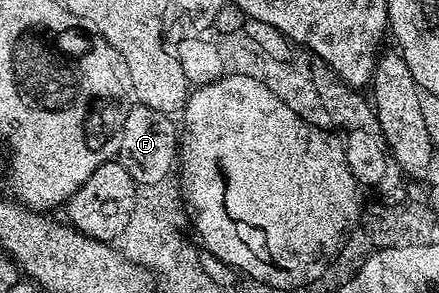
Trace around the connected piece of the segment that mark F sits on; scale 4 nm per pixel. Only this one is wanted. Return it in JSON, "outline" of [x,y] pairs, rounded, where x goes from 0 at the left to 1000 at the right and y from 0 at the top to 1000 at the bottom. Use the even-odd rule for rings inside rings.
{"outline":[[[303,348],[289,369],[273,468],[264,488],[264,536],[312,635],[346,635],[380,614],[394,594],[390,584],[403,567],[408,478],[403,416],[385,389]]]}

